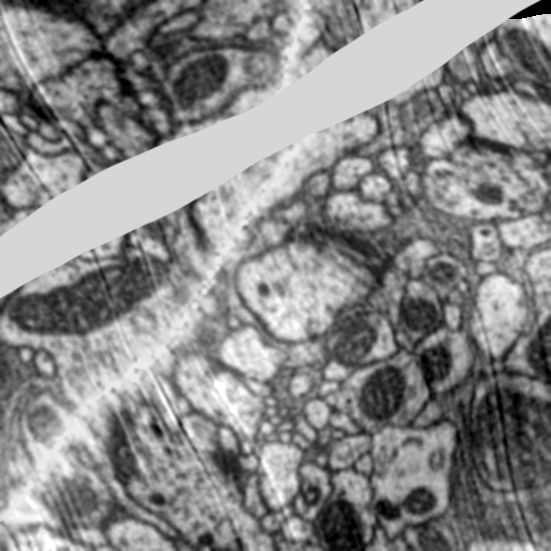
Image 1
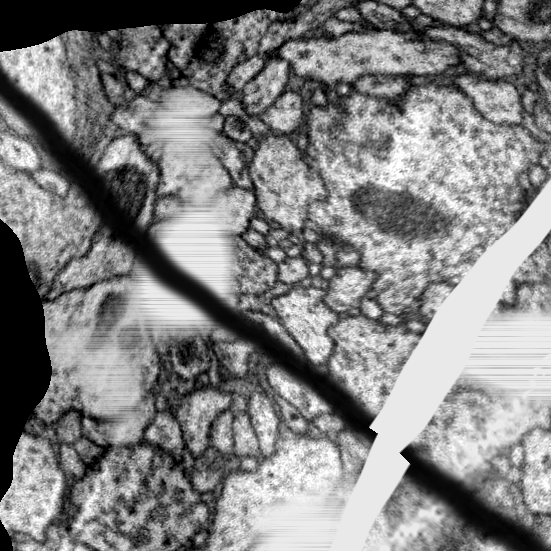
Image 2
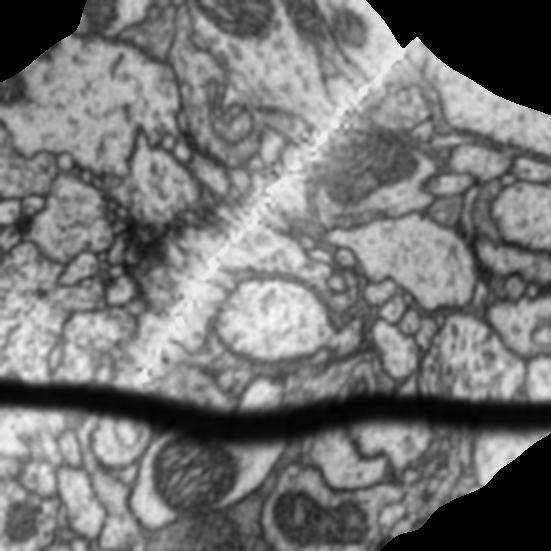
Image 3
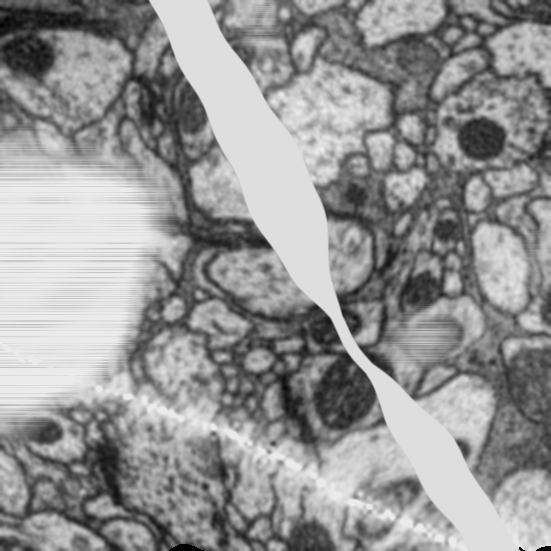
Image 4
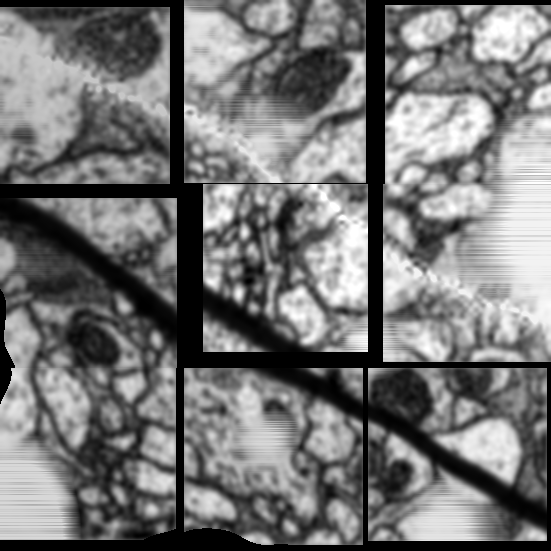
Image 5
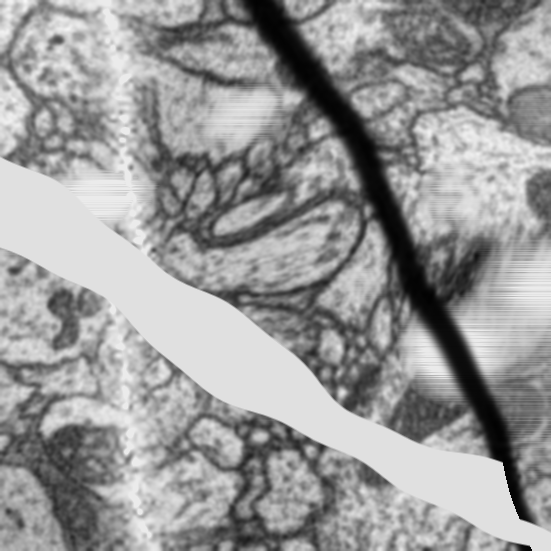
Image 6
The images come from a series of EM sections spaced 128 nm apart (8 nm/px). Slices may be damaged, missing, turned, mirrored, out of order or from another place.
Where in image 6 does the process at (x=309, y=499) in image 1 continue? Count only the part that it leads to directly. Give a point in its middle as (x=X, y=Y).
(x=218, y=441)

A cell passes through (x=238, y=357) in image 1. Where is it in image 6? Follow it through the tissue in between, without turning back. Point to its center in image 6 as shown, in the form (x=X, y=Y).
(x=356, y=289)

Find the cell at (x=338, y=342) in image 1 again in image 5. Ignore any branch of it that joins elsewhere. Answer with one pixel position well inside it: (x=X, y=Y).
(x=432, y=341)

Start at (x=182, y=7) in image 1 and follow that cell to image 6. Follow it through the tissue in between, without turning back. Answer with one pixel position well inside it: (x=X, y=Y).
(x=294, y=7)

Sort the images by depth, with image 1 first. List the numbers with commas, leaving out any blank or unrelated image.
1, 4, 5, 3, 2, 6

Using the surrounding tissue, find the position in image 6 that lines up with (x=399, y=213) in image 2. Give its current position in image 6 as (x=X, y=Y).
(x=407, y=427)

